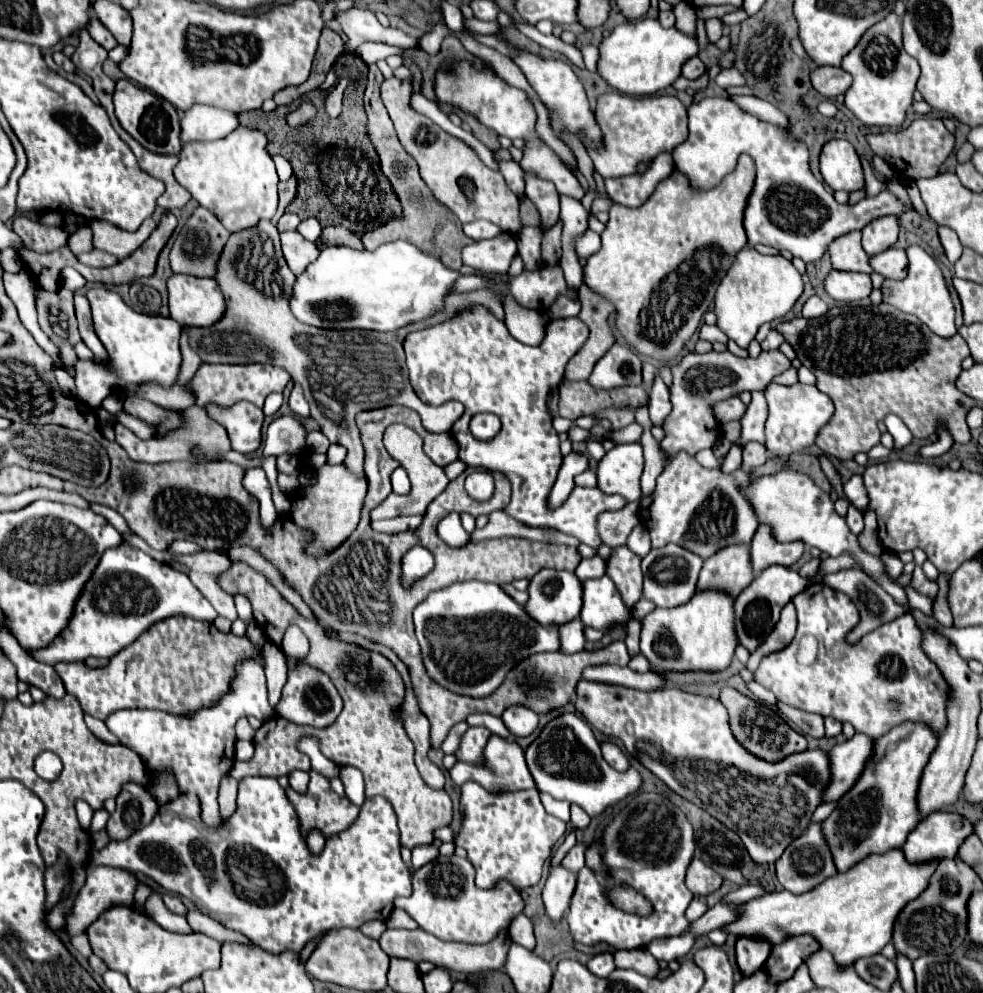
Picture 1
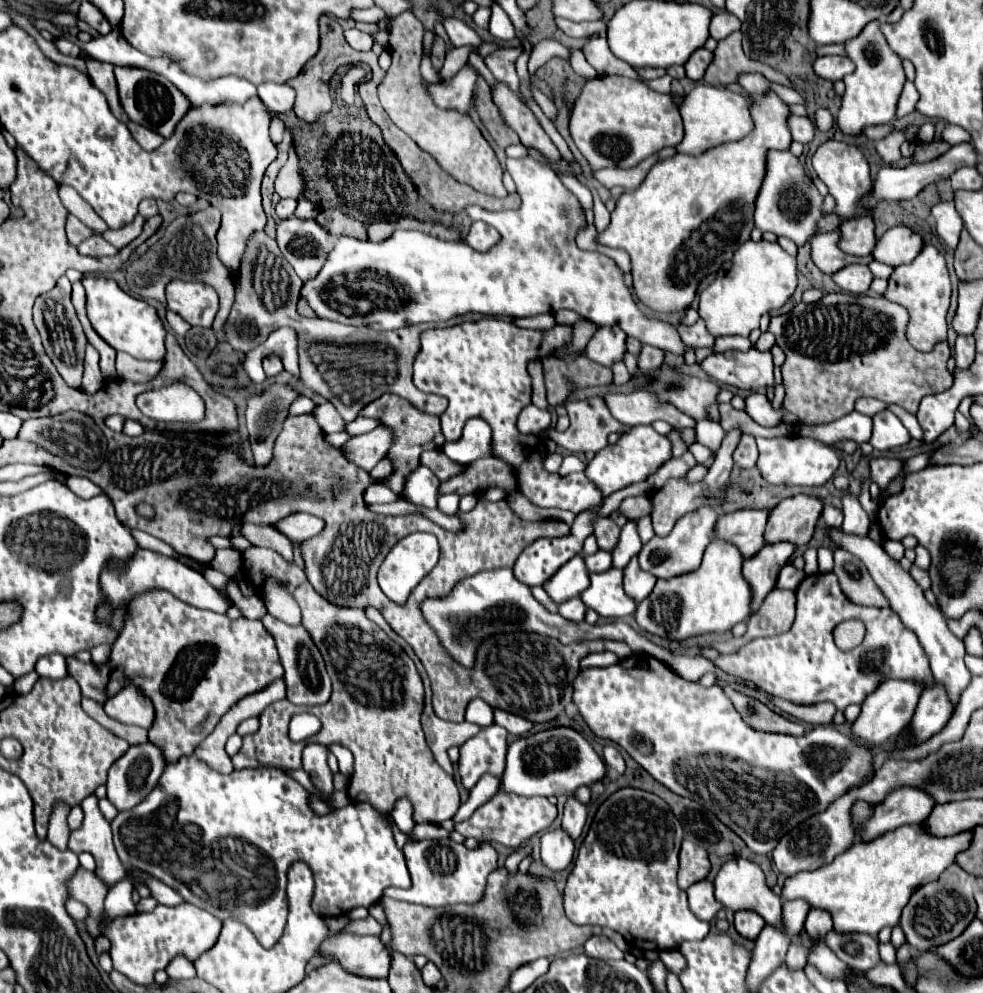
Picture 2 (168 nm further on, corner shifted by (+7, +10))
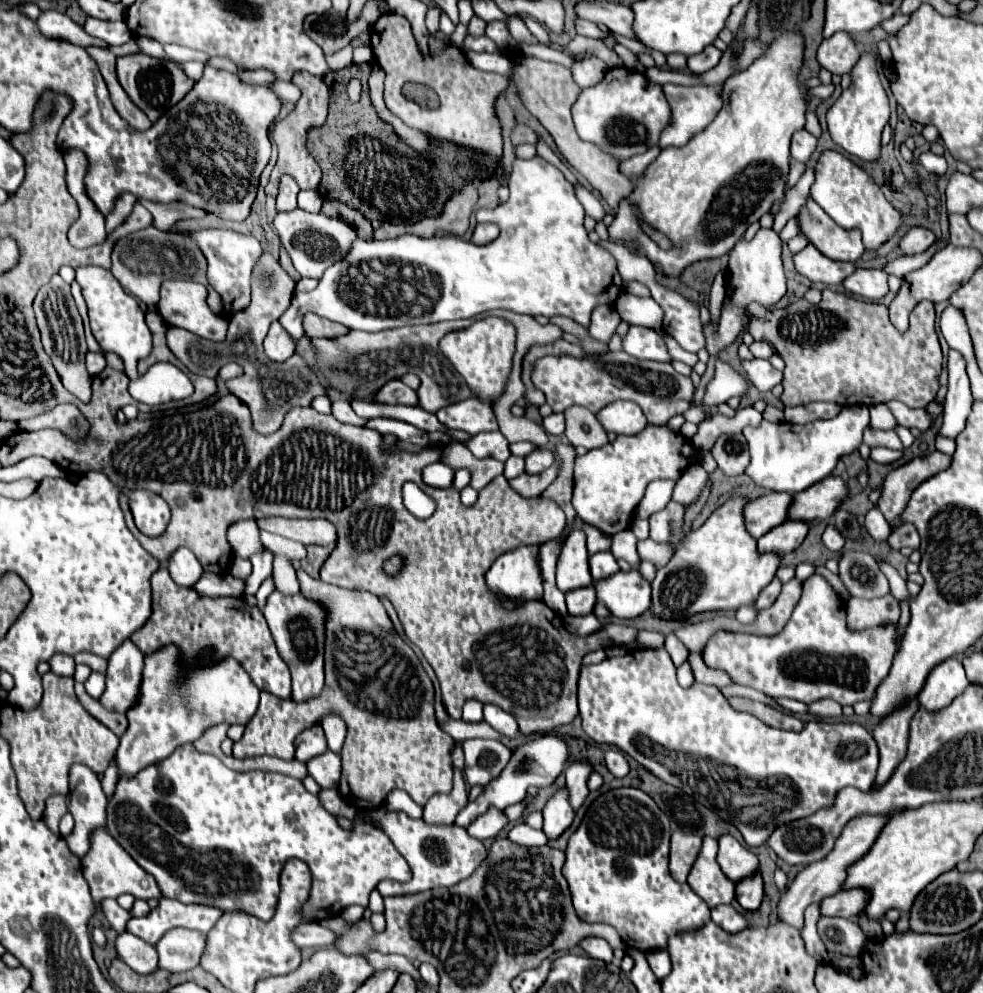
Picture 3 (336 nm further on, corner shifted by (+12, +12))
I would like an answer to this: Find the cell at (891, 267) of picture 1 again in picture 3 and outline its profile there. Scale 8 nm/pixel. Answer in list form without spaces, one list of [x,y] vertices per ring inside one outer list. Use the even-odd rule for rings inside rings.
[[[910,226],[908,232],[902,236],[898,246],[900,246],[900,250],[906,256],[914,256],[914,254],[924,252],[934,240],[936,240],[936,236],[928,228],[924,228],[924,226]]]

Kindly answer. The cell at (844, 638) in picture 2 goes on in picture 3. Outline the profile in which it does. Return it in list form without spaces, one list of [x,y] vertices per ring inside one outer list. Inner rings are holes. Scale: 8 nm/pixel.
[[[892,594],[874,600],[850,598],[846,602],[846,624],[852,632],[860,632],[878,624],[890,624],[900,618],[900,604]]]

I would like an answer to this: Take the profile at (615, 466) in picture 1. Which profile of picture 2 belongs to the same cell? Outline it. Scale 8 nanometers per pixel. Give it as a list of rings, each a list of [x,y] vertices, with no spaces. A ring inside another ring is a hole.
[[[635,426],[629,432],[621,434],[617,444],[605,446],[603,450],[599,450],[595,454],[595,458],[587,462],[585,476],[599,486],[603,496],[611,496],[611,492],[617,492],[617,490],[623,490],[631,484],[647,480],[669,458],[671,458],[671,442],[667,436],[657,434],[651,426]]]

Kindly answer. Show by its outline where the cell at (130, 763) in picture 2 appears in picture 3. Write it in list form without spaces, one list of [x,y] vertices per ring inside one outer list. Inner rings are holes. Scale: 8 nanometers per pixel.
[[[166,646],[146,656],[144,662],[142,696],[130,714],[126,714],[130,726],[120,738],[114,758],[118,776],[136,776],[146,766],[170,756],[174,748],[194,742],[206,728],[218,722],[246,724],[258,708],[260,690],[236,660],[222,660],[222,664],[214,664],[214,668],[184,672],[178,666],[178,650]]]

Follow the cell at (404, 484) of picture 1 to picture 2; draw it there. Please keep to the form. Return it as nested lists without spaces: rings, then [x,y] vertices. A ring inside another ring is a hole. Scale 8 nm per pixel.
[[[419,466],[405,484],[405,498],[417,506],[437,508],[441,480],[427,466]]]

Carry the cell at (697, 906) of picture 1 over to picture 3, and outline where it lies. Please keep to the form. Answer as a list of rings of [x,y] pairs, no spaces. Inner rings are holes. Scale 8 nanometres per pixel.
[[[704,838],[698,860],[688,874],[690,888],[708,904],[708,908],[730,904],[734,900],[734,882],[722,876],[722,870],[716,862],[716,850],[718,842],[714,838]]]

